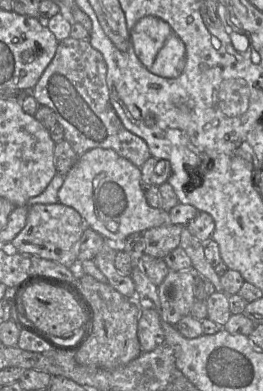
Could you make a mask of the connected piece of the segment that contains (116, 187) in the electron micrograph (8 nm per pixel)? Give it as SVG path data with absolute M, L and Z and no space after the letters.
M94 148L80 155L64 178L58 201L76 210L86 227L113 245L121 245L133 233L167 223L167 213L147 203L141 169L112 149Z

